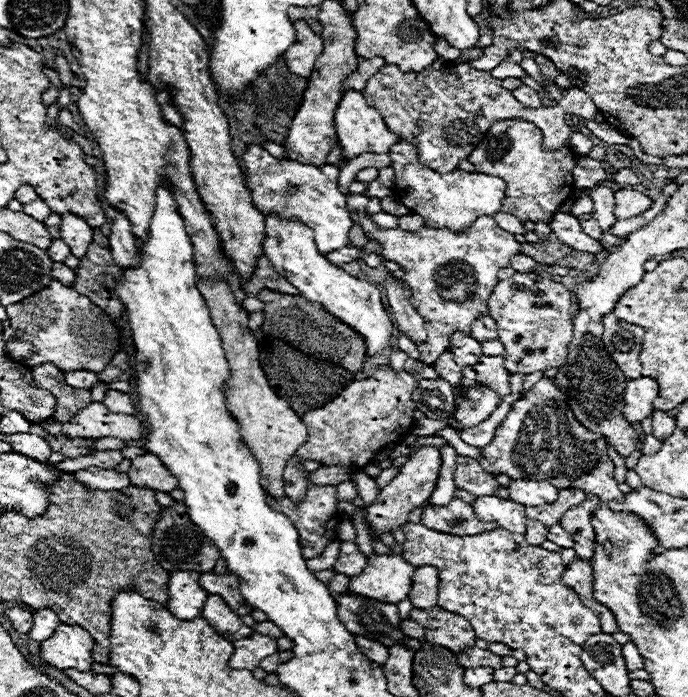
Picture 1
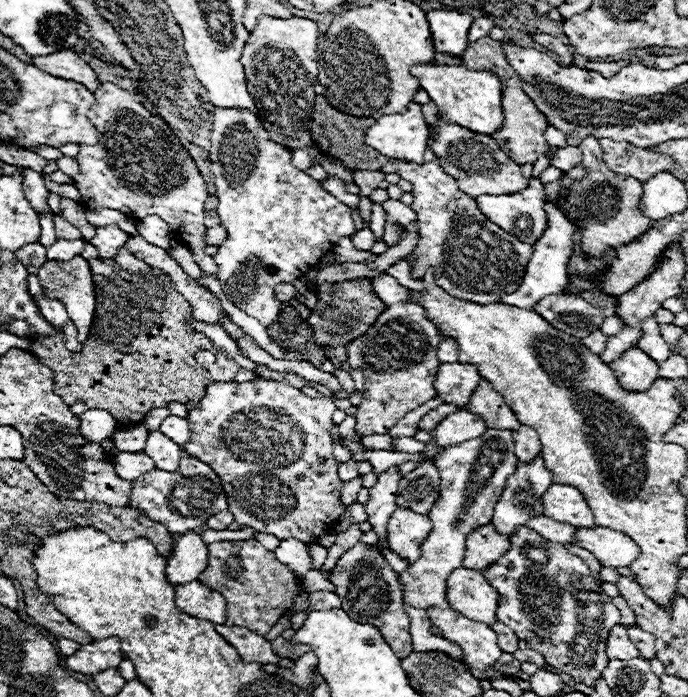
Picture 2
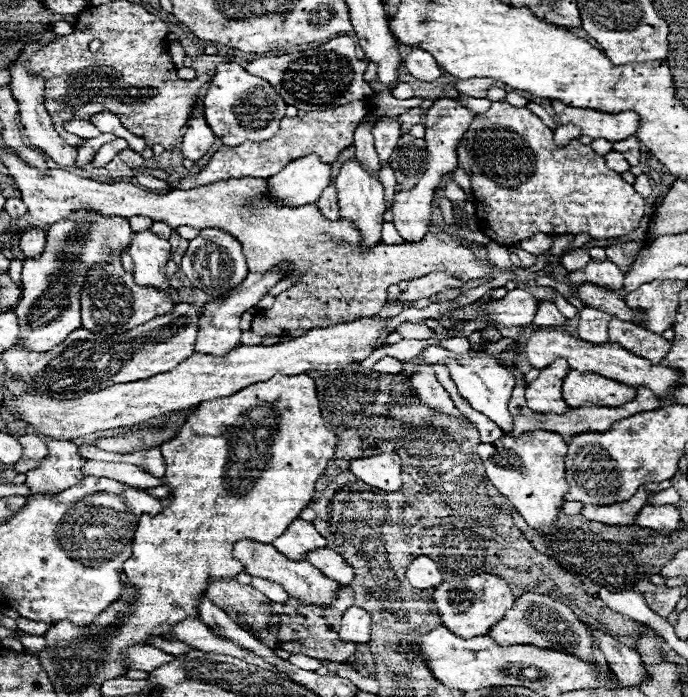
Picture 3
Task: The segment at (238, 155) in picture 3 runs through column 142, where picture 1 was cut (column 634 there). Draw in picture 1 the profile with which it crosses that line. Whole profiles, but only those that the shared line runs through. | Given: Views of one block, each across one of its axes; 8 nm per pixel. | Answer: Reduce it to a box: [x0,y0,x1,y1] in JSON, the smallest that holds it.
[612,168,640,186]

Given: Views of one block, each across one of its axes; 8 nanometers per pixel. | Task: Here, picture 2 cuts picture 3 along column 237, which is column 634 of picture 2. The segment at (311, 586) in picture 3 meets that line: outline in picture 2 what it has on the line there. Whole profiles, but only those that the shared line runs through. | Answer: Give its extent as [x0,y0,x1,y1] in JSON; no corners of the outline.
[574,528,638,566]

